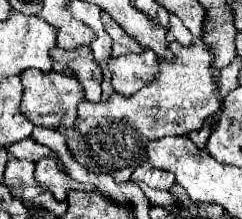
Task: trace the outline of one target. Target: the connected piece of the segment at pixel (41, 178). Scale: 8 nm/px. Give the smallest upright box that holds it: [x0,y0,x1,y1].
[34,157,94,201]

